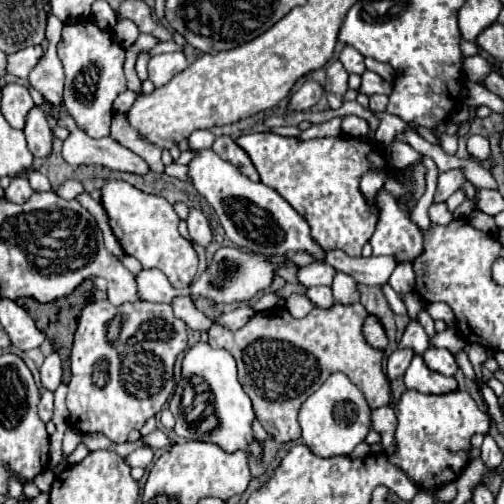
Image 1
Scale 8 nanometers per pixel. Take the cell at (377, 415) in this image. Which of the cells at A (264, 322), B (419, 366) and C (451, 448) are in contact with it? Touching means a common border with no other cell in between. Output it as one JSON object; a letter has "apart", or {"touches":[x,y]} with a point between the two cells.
{"A":{"touches":[380,406]},"B":"apart","C":{"touches":[394,431]}}

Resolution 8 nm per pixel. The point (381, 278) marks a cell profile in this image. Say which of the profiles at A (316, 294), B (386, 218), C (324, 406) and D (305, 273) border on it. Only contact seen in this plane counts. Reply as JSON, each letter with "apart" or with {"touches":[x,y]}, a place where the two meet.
{"A":"apart","B":{"touches":[388,254]},"C":"apart","D":{"touches":[330,265]}}

